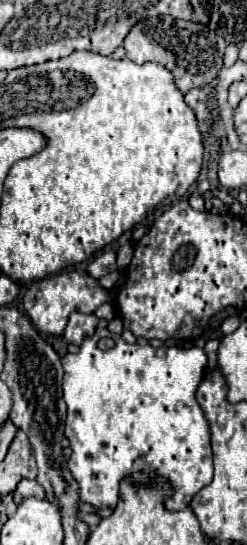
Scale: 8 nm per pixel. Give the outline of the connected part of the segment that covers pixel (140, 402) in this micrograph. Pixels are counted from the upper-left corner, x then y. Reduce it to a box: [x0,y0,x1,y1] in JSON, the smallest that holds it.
[63,330,213,510]

